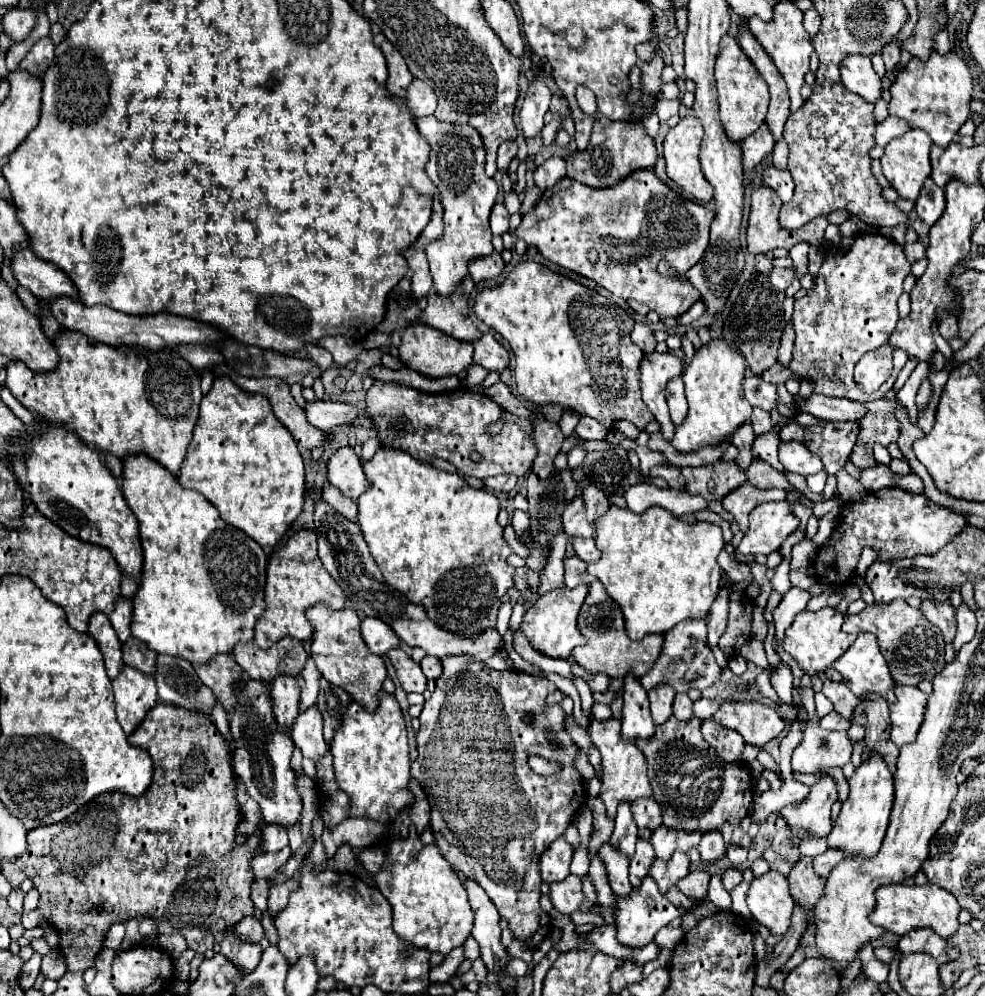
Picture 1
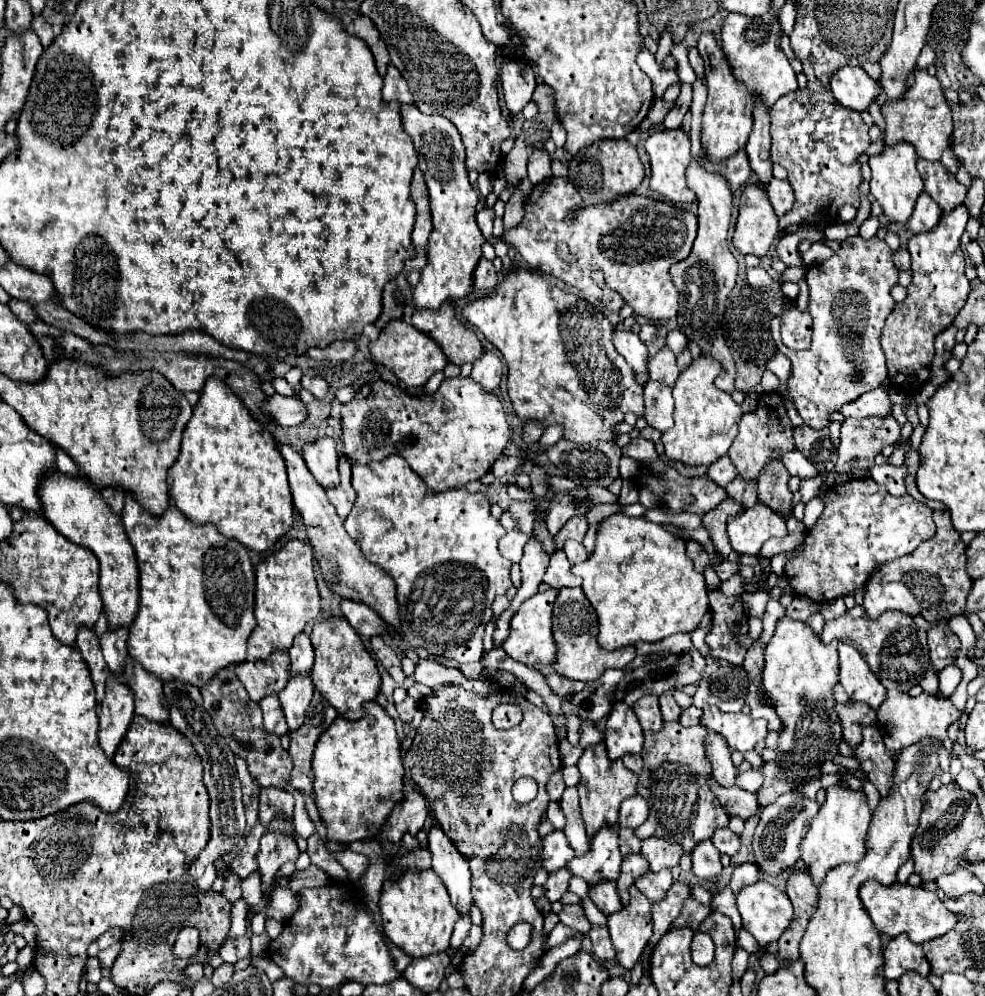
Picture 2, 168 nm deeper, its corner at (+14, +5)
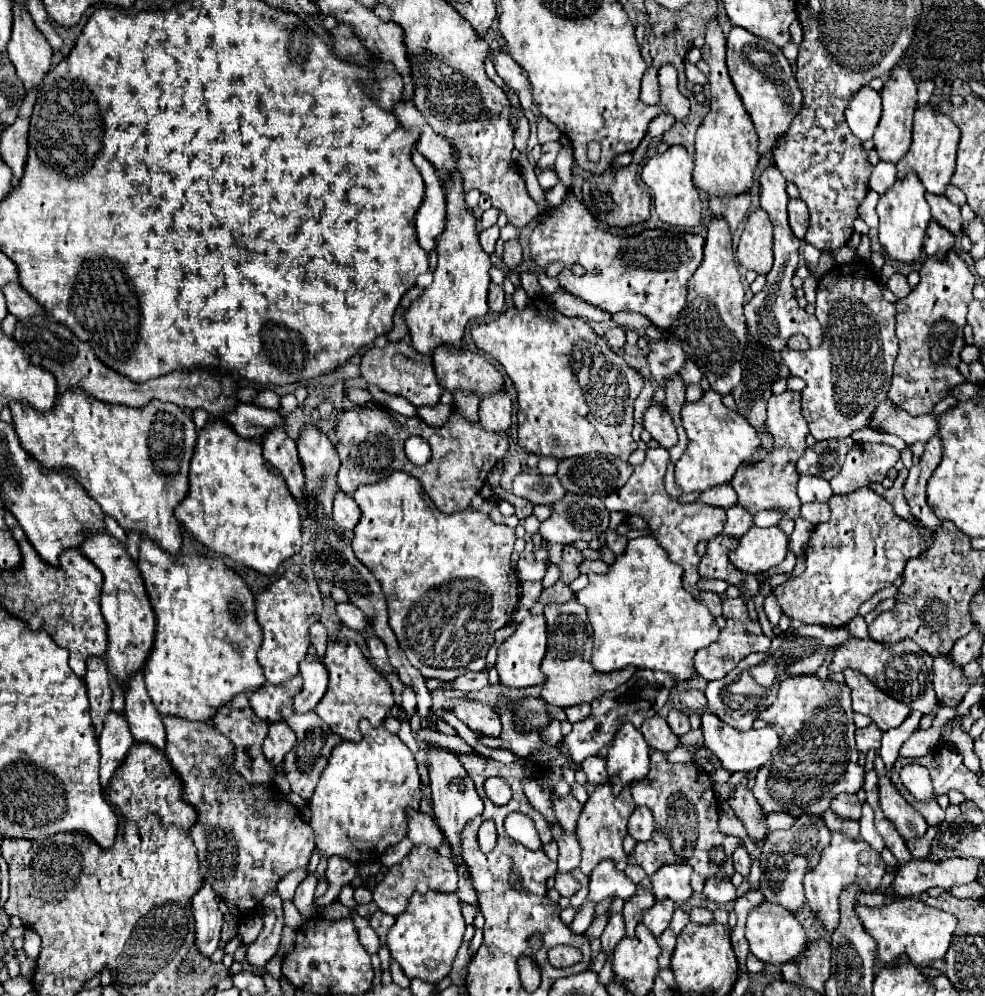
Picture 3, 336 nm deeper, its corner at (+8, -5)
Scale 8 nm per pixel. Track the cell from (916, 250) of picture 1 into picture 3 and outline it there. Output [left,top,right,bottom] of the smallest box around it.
[887,274,911,300]

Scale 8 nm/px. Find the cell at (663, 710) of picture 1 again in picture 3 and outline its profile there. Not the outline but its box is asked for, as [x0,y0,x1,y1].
[641,716,679,752]

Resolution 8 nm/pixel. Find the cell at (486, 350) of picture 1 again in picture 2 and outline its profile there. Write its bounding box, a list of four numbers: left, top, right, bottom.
[471,350,503,392]

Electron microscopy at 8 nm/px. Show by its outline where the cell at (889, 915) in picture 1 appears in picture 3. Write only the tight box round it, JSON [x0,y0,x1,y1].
[855,898,957,968]

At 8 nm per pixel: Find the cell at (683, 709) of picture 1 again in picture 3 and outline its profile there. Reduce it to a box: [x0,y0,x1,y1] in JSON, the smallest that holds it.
[667,710,691,736]

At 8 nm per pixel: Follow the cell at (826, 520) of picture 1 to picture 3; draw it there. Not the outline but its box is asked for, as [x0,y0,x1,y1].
[801,502,829,526]

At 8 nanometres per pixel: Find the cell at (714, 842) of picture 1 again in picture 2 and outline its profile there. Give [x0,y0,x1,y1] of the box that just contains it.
[691,840,721,880]

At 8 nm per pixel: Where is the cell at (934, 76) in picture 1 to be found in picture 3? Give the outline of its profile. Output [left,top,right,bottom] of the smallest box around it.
[897,104,959,196]

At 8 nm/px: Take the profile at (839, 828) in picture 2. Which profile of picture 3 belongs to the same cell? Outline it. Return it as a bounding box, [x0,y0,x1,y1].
[805,832,885,934]

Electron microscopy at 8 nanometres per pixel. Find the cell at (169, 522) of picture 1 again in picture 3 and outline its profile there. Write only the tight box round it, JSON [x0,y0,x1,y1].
[139,536,267,722]

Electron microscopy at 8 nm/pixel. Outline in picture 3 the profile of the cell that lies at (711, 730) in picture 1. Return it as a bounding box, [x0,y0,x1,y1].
[727,786,767,842]

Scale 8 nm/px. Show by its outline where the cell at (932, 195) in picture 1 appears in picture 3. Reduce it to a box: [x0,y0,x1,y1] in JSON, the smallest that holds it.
[925,222,955,258]

